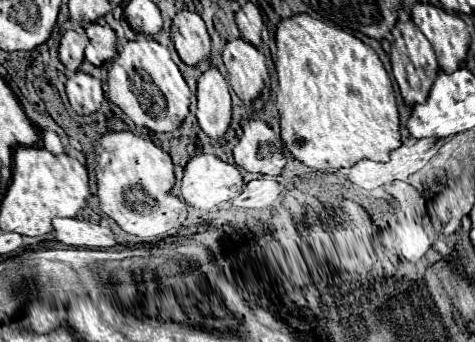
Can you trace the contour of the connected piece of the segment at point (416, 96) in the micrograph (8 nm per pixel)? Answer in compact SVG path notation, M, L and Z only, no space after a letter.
M397 21L395 29L393 29L393 37L395 37L395 41L391 45L389 59L393 65L393 75L399 83L401 95L409 105L425 103L429 89L431 89L431 85L439 73L439 65L437 65L433 47L429 45L427 37L417 29L417 25L413 25L413 21Z

